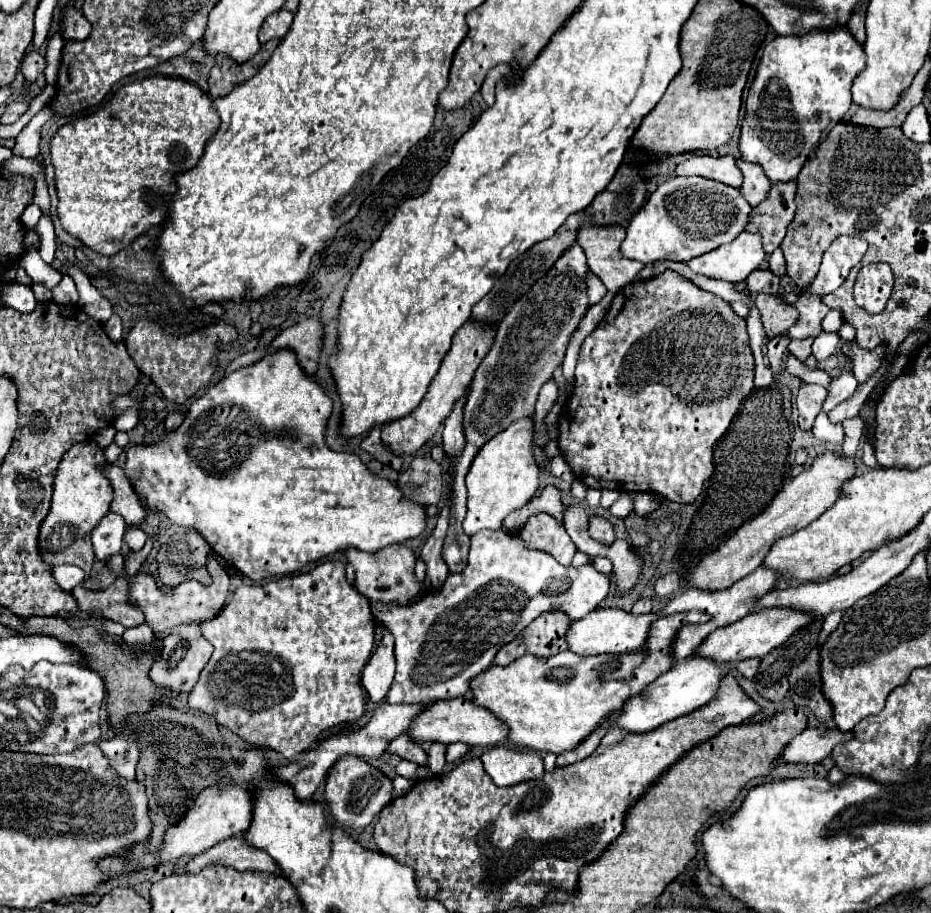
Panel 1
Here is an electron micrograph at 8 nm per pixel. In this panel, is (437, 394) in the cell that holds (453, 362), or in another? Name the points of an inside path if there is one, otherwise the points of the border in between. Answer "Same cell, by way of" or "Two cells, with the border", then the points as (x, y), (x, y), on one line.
Same cell, by way of (447, 379)

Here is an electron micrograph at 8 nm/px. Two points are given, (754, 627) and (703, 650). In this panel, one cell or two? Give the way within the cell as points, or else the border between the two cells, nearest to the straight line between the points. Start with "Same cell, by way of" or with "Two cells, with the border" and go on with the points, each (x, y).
Same cell, by way of (733, 645)

